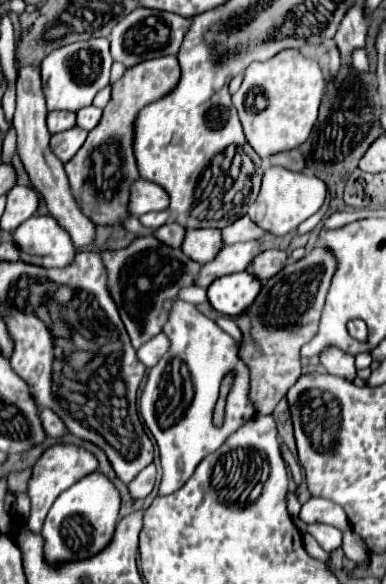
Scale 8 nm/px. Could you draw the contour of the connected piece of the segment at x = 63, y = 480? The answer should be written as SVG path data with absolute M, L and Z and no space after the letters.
M54 445L48 451L44 451L44 455L36 461L34 469L32 469L32 479L30 479L30 487L28 487L28 497L30 497L31 511L27 521L27 526L32 532L40 532L48 509L52 507L52 503L56 501L56 497L66 491L68 487L74 485L74 481L80 481L82 475L94 473L98 469L98 461L92 453L88 453L82 447L76 445Z

